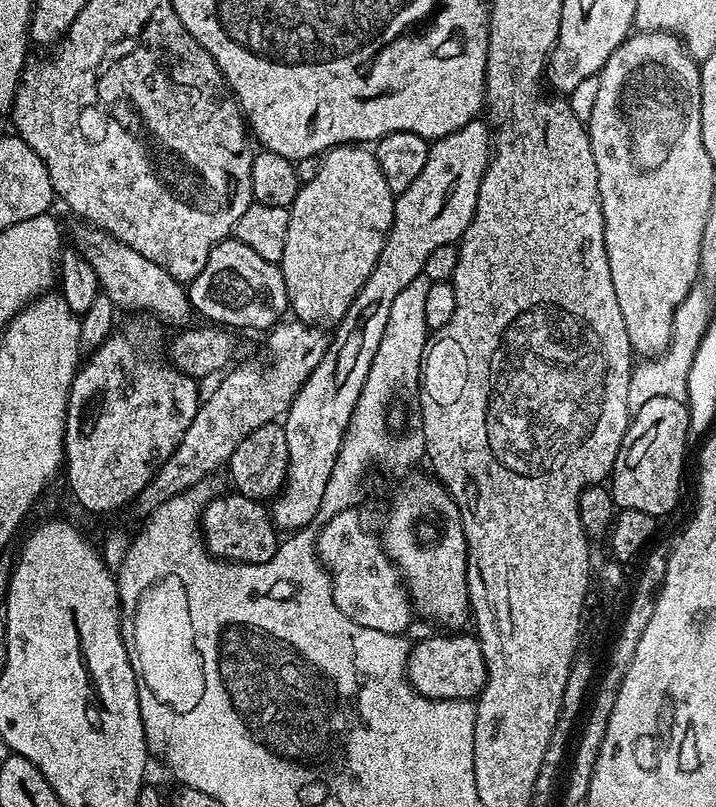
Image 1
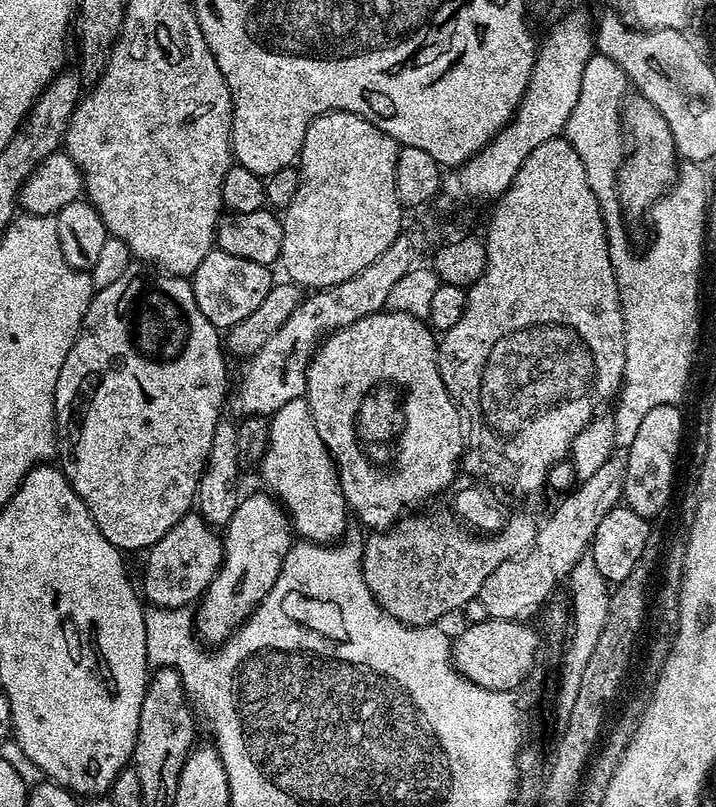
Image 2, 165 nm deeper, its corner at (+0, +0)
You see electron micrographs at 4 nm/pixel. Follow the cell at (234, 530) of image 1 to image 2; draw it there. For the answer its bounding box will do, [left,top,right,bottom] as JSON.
[142,514,224,608]

